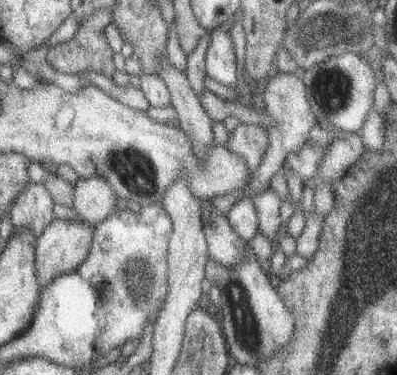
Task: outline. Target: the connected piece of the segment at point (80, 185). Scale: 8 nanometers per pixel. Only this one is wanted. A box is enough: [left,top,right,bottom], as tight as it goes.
[70,178,121,225]

